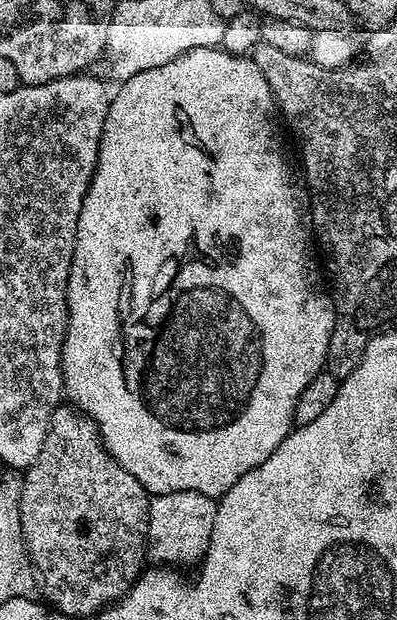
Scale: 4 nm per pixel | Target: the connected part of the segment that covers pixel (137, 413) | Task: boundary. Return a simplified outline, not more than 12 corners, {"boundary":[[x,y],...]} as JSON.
{"boundary":[[249,56],[121,82],[62,383],[151,495],[292,432],[336,306]]}

